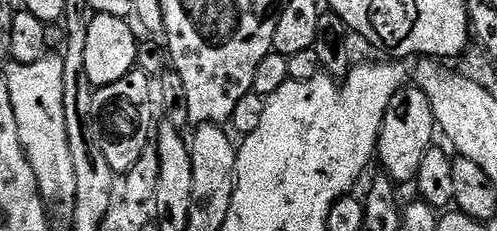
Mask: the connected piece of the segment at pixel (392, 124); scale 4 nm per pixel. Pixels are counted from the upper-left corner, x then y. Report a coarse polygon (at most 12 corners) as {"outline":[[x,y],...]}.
{"outline":[[399,89],[376,157],[395,183],[413,182],[435,144],[434,103]]}

